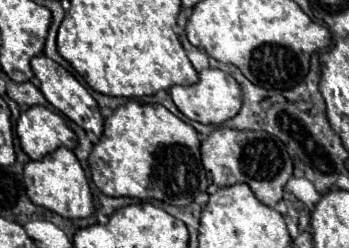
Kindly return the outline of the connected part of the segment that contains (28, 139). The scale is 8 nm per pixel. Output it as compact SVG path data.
M32 106L22 112L16 124L16 134L22 150L32 160L46 156L60 146L70 150L76 146L76 134L68 128L66 120L44 106Z

